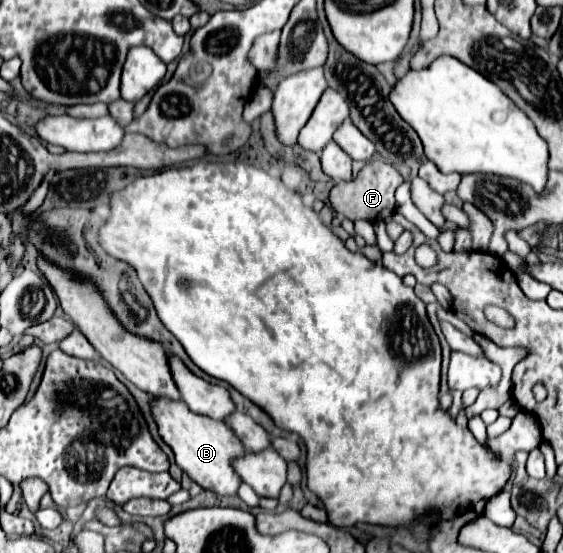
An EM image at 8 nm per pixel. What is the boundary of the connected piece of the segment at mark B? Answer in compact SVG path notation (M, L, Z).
M152 398L152 412L160 430L160 436L164 442L172 448L176 456L176 464L204 490L210 490L220 496L236 496L238 488L242 484L242 478L238 478L238 472L234 470L232 462L234 458L242 458L246 454L244 446L240 444L240 438L226 426L224 422L198 416L190 412L190 408L178 400L168 398Z

